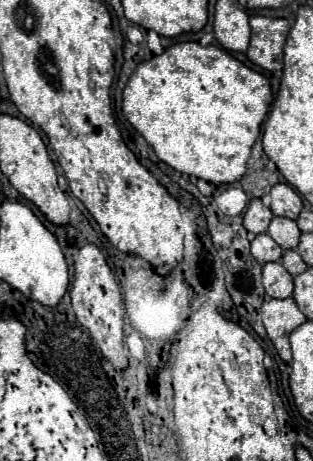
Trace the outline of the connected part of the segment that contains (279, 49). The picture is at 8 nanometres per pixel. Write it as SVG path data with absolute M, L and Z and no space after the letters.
M252 16L252 40L248 58L264 70L284 70L284 44L290 34L290 22L284 18Z

